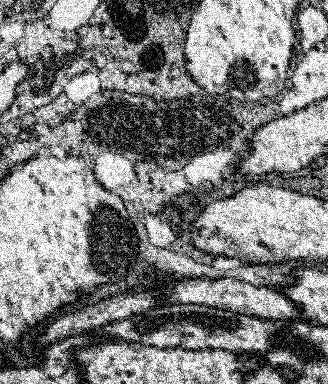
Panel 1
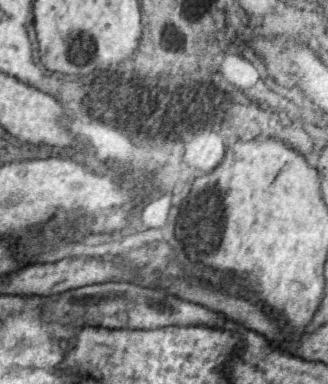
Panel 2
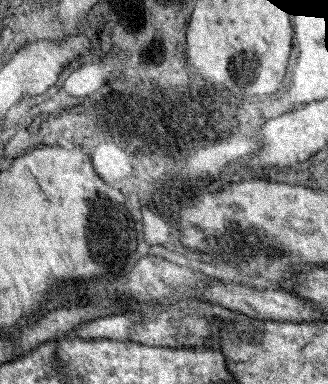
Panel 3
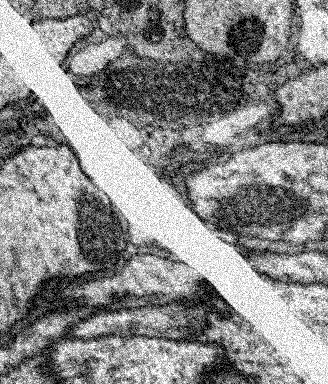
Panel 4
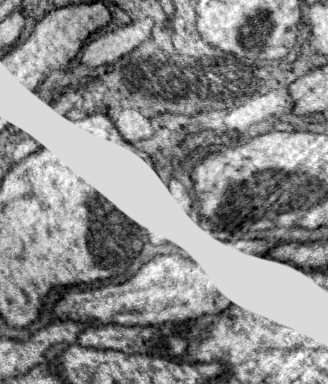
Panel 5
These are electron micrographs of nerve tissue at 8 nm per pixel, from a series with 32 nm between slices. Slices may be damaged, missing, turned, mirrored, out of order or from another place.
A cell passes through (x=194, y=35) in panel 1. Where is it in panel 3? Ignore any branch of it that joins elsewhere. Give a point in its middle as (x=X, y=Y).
(x=240, y=36)

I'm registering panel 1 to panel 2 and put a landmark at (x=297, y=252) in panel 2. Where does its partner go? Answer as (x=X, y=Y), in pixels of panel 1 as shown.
(x=15, y=263)

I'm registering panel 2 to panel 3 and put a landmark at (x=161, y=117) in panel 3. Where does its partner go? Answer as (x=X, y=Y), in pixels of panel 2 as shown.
(x=158, y=101)

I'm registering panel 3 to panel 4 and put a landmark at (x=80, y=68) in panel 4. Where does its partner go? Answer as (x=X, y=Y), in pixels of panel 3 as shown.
(x=75, y=88)

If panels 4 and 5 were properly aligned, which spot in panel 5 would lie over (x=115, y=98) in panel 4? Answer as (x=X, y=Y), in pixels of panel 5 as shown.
(x=127, y=89)

